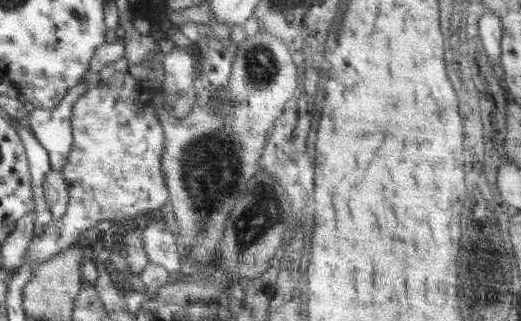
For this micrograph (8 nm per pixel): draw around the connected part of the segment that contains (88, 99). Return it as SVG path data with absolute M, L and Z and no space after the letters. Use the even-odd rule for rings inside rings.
M115 72L108 80L102 82L102 85L96 87L96 89L89 89L80 95L78 101L74 103L72 107L72 118L70 118L70 125L72 131L72 145L70 154L66 159L64 168L62 168L64 179L67 185L67 192L69 195L69 200L67 203L66 211L64 215L58 221L51 221L47 223L42 231L42 235L38 237L33 237L33 239L28 243L28 248L23 257L23 265L27 263L33 263L33 265L40 265L44 263L47 259L54 257L57 253L68 249L76 244L78 237L81 237L87 231L92 231L95 229L97 223L104 219L111 220L115 223L131 223L134 217L144 213L146 211L160 210L164 206L164 203L169 200L168 188L166 187L164 181L164 174L162 174L162 155L164 155L164 131L162 130L162 125L159 123L159 119L156 117L154 112L154 102L150 99L150 95L139 89L136 79L126 72Z

